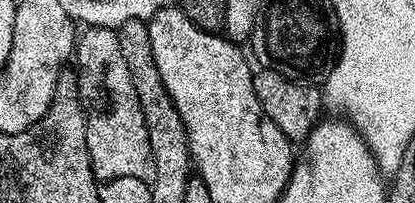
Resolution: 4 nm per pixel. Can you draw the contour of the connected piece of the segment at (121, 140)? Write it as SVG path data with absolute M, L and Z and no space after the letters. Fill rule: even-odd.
M86 27L77 38L75 64L82 73L85 71L97 80L98 86L109 95L109 105L94 116L92 113L85 122L85 150L93 164L94 176L101 182L115 178L146 179L153 170L153 147L149 144L147 122L135 82L131 82L131 69L127 67L127 58L123 58L118 29Z

